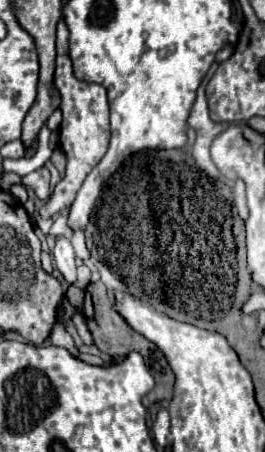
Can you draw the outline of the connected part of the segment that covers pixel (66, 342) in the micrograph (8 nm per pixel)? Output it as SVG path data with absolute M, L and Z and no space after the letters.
M55 324L55 328L51 330L49 340L51 340L51 344L55 344L55 346L61 346L61 348L69 350L69 354L79 356L77 348L75 348L75 344L73 344L73 340L71 340L71 336L67 334L67 330L65 330L65 326L63 326L63 324Z

